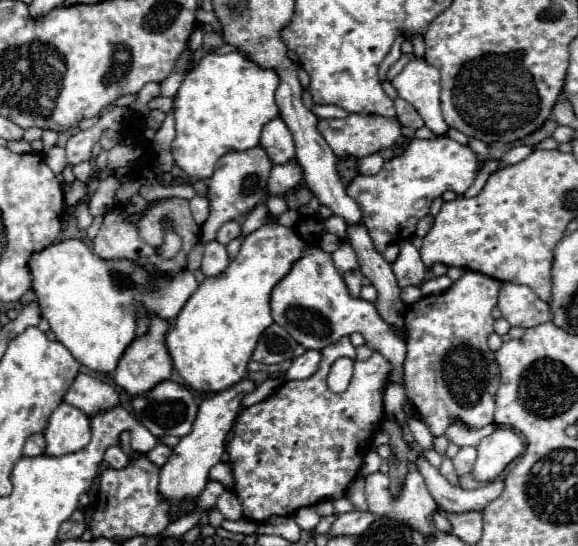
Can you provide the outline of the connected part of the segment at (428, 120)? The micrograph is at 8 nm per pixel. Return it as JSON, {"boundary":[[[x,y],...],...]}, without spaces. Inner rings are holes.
{"boundary":[[[417,57],[405,65],[405,69],[391,81],[399,97],[409,101],[419,115],[425,119],[425,125],[435,135],[445,135],[449,129],[443,121],[439,107],[439,69],[429,65],[425,59]]]}

